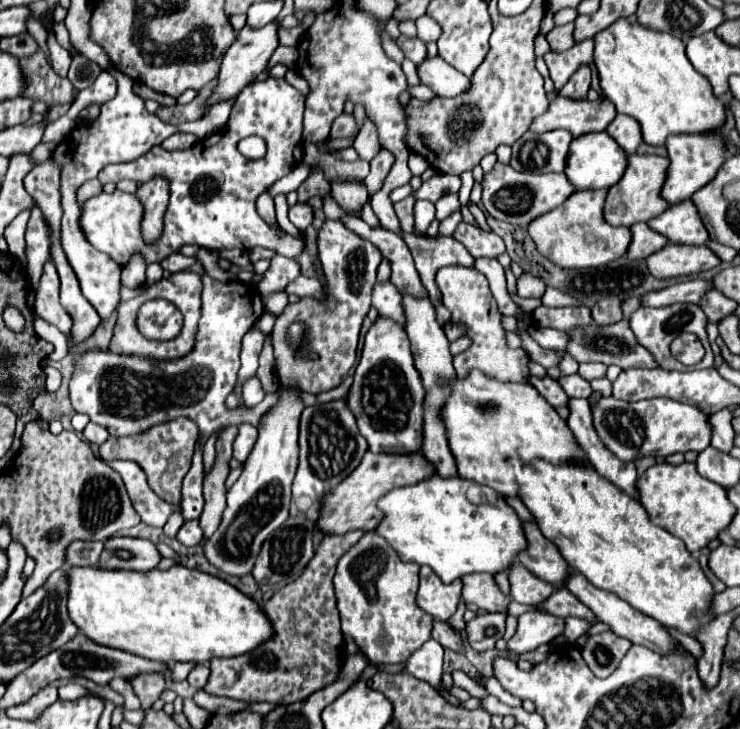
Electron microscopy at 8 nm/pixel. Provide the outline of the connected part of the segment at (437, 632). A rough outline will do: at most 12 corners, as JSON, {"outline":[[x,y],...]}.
{"outline":[[434,621],[432,639],[442,647],[464,653],[458,631],[448,623]]}

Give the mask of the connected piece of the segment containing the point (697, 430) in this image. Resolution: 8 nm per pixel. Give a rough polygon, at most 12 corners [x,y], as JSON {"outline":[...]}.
{"outline":[[600,397],[592,421],[620,461],[704,451],[708,415],[664,397]]}

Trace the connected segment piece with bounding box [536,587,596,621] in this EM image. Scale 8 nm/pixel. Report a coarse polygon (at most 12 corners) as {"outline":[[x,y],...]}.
{"outline":[[566,587],[536,607],[556,617],[596,621]]}

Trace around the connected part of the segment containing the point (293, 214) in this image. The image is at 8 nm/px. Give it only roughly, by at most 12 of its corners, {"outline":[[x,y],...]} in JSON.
{"outline":[[308,203],[290,207],[290,221],[298,229],[306,229],[312,219]]}

